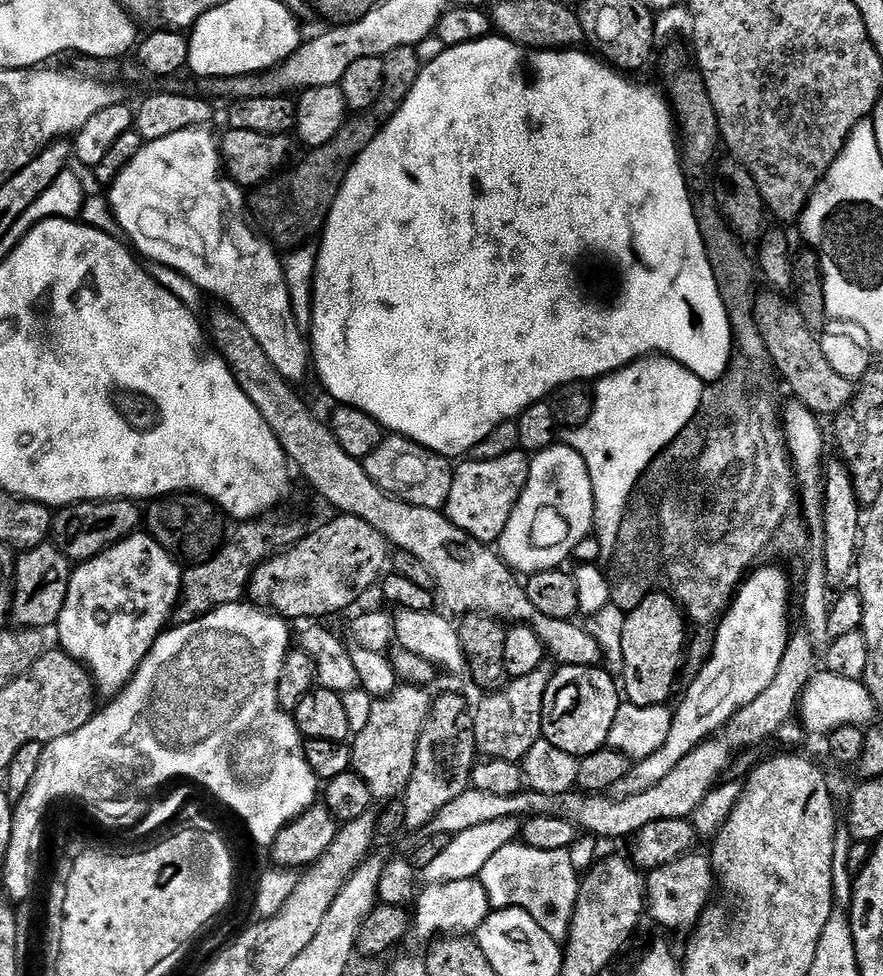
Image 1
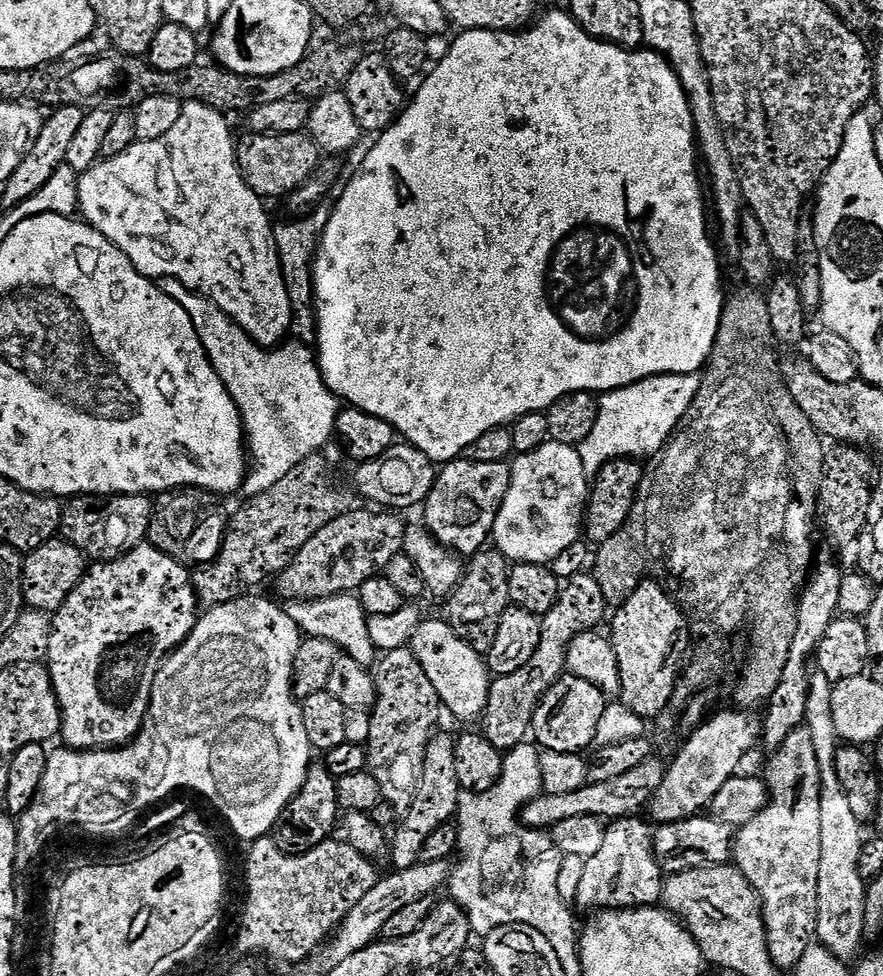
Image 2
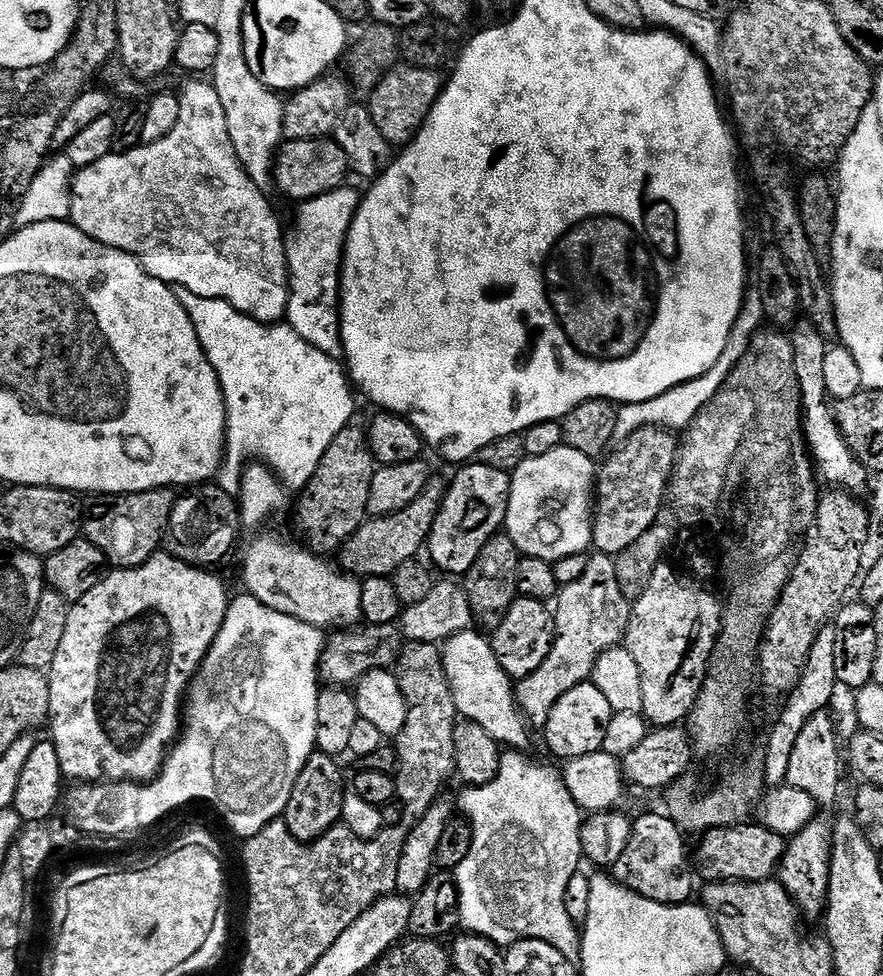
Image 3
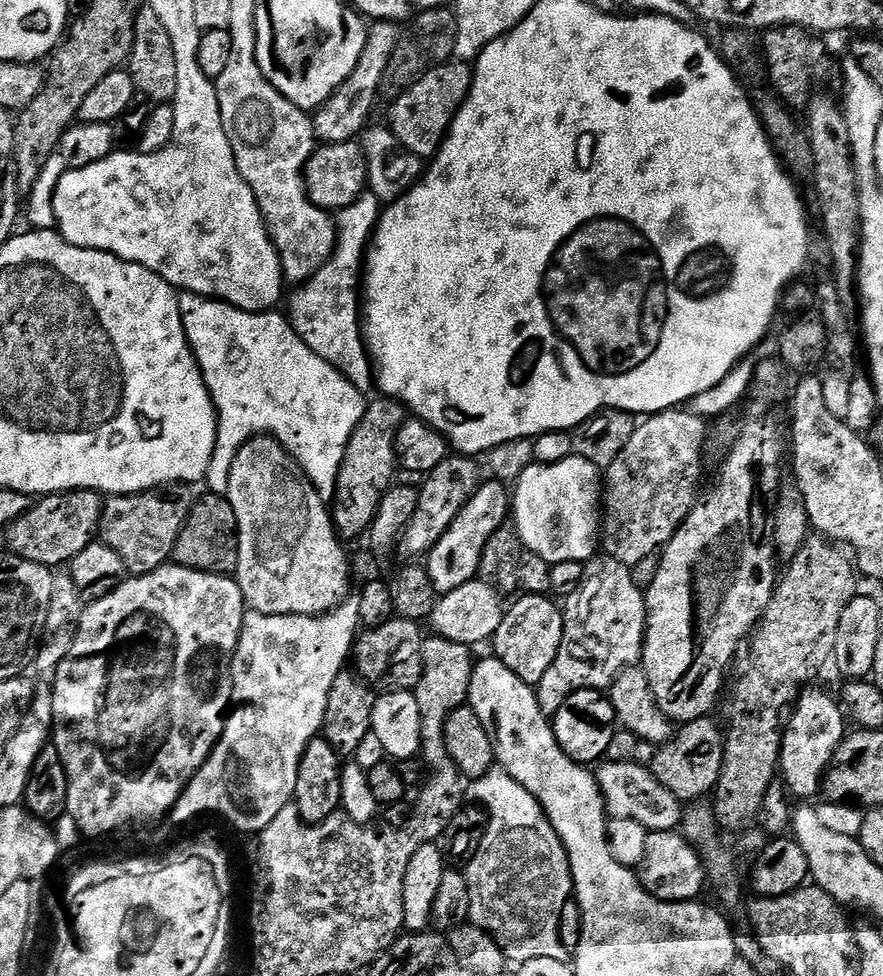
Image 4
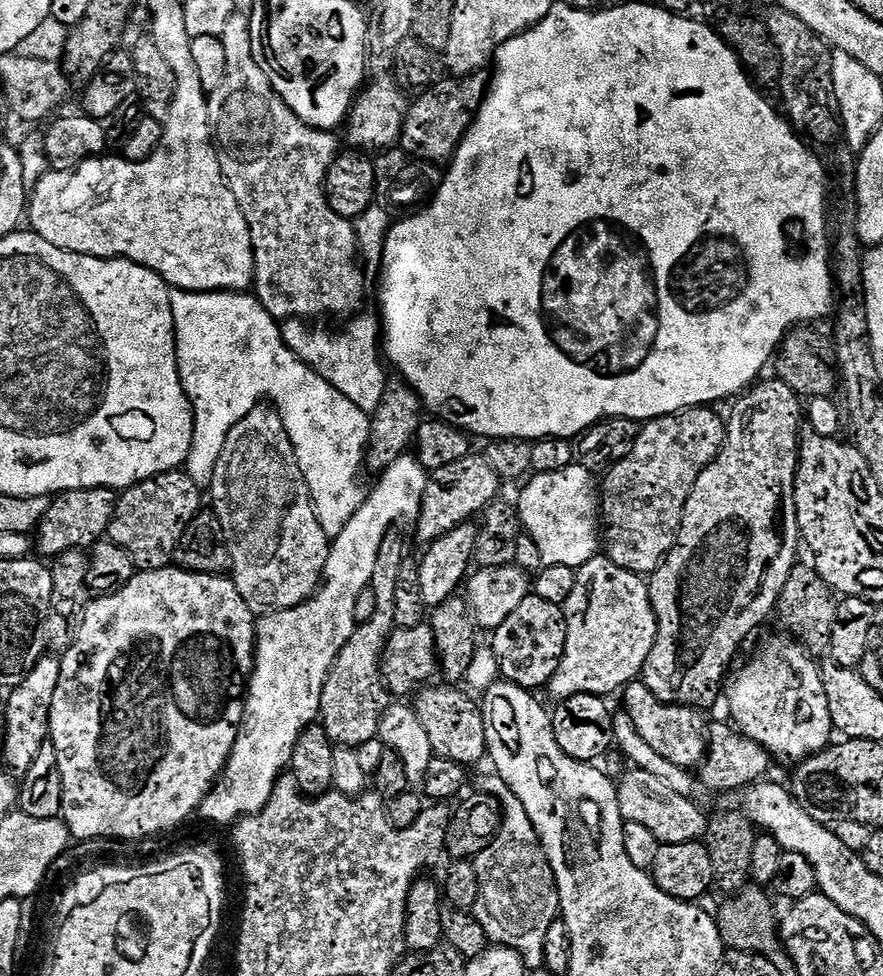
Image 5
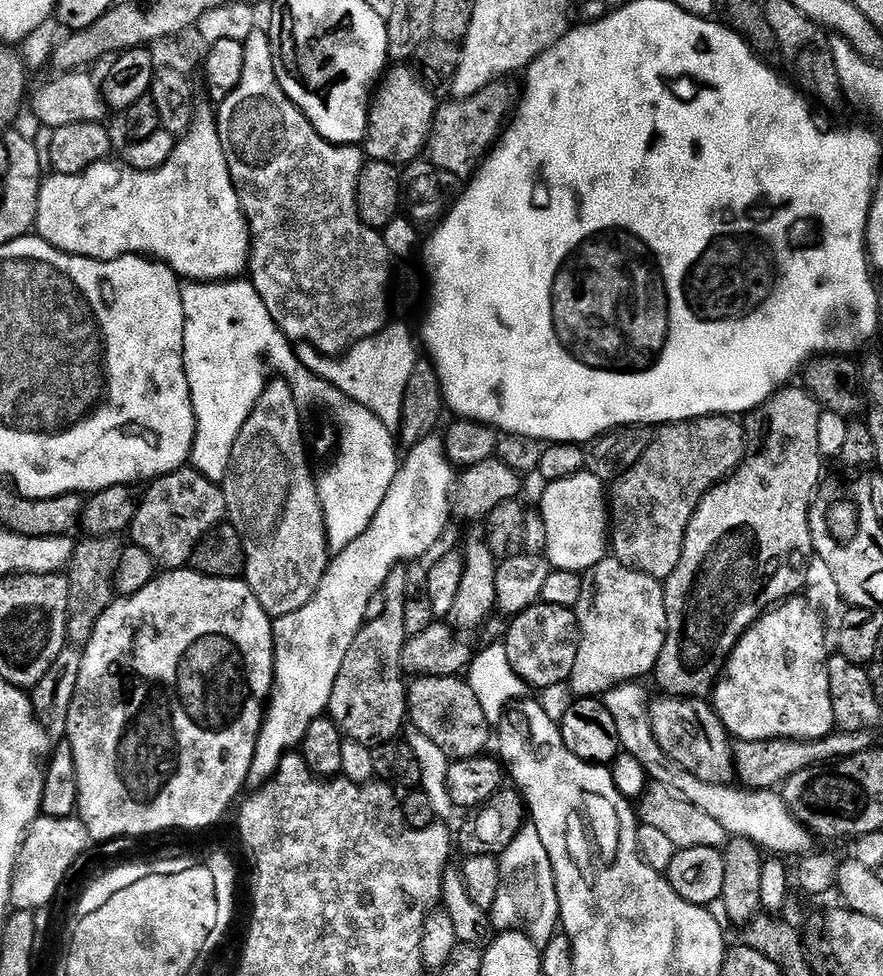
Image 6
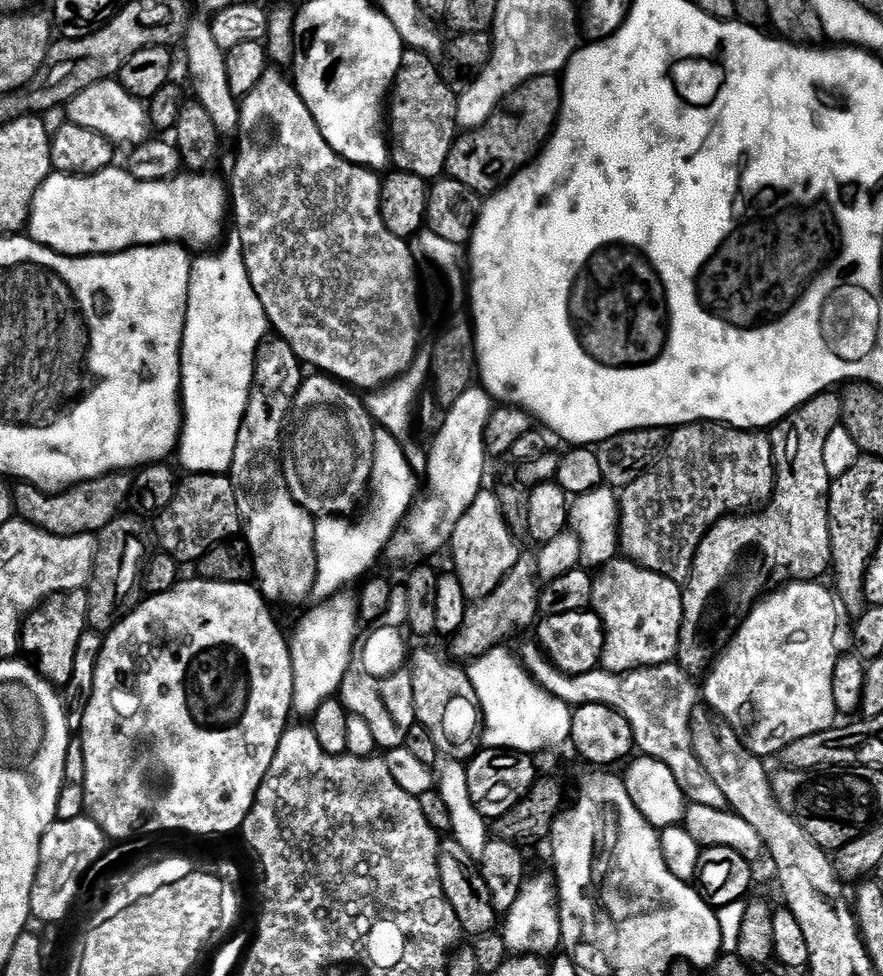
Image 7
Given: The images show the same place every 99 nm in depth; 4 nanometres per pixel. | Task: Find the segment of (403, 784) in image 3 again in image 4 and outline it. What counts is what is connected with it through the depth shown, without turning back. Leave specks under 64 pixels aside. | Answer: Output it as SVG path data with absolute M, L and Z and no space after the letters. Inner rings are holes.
M429 635L424 642L424 673L416 684L414 693L421 714L421 738L419 755L424 758L424 764L432 771L432 781L420 792L420 801L413 803L410 810L415 812L416 820L425 829L449 827L450 822L463 807L466 788L457 770L456 763L446 750L444 727L448 715L458 707L463 707L467 701L467 690L473 670L474 657L471 647L448 641L439 635Z

